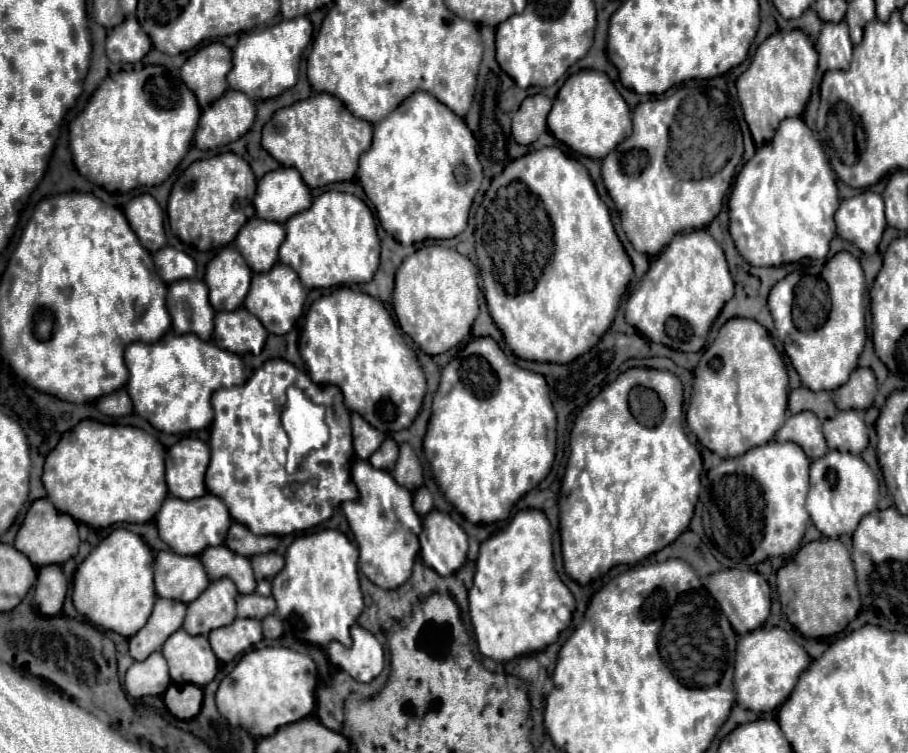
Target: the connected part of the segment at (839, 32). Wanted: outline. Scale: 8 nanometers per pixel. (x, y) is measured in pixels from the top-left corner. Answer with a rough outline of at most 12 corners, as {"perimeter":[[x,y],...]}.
{"perimeter":[[826,22],[816,40],[820,70],[846,70],[846,22]]}

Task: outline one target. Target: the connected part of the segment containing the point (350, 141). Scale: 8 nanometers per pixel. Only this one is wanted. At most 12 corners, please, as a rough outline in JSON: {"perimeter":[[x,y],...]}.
{"perimeter":[[332,94],[280,108],[262,148],[310,188],[352,180],[372,124]]}

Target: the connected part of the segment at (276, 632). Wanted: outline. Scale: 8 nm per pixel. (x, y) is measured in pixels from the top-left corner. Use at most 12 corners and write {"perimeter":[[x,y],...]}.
{"perimeter":[[276,616],[264,618],[264,638],[278,638],[282,624]]}

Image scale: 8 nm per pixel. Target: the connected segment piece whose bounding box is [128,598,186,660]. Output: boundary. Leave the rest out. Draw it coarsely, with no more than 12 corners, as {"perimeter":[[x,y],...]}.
{"perimeter":[[158,598],[130,656],[146,660],[184,620],[186,604]]}

